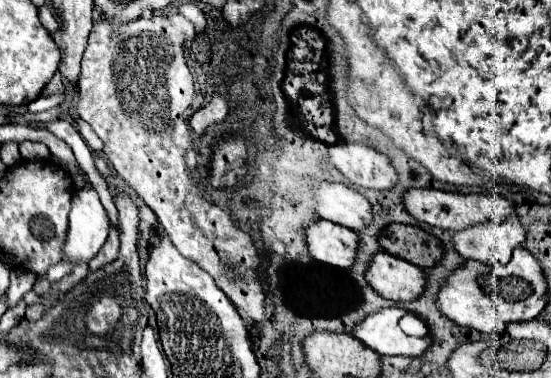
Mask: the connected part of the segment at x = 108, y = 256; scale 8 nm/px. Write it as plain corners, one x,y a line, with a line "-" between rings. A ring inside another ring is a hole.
110,224
110,234
108,234
108,240
106,244
102,246
102,250
92,258
92,262
88,264
90,270
96,270
96,268
102,268
104,264
112,262
118,258
118,248
120,248
120,236
118,236
118,230
116,226

